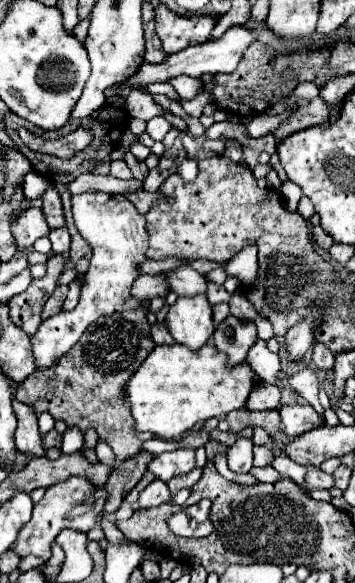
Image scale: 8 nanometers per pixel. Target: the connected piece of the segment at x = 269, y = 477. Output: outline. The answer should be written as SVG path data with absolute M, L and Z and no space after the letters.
M266 466L266 468L252 468L250 474L258 480L258 482L276 482L280 478L280 474L272 468L272 466Z

